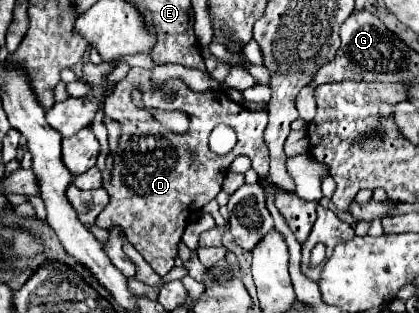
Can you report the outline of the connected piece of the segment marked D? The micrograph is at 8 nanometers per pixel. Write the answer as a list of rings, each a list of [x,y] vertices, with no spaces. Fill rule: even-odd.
[[[130,68],[130,72],[126,74],[126,78],[122,78],[114,90],[112,96],[106,98],[106,106],[104,106],[106,116],[122,122],[124,132],[120,136],[120,148],[118,154],[114,156],[114,170],[112,170],[112,182],[104,184],[106,192],[110,194],[110,202],[108,206],[100,212],[100,216],[96,218],[96,226],[100,228],[108,228],[108,226],[122,226],[126,230],[128,242],[146,258],[146,262],[160,274],[168,274],[174,268],[174,258],[176,258],[176,246],[182,238],[184,228],[188,226],[188,218],[194,210],[202,210],[208,202],[212,202],[218,192],[222,190],[222,180],[226,176],[226,168],[232,164],[232,160],[238,154],[244,156],[256,156],[256,172],[260,176],[268,174],[268,146],[264,146],[264,128],[268,124],[268,114],[266,112],[250,112],[246,108],[242,108],[240,104],[232,102],[224,92],[194,92],[188,90],[184,86],[182,80],[172,80],[168,84],[168,92],[160,92],[160,94],[152,94],[150,92],[150,76],[148,70],[144,68]],[[134,90],[142,90],[142,104],[144,108],[138,108],[132,100],[132,92]],[[150,108],[166,108],[166,110],[184,110],[190,116],[190,128],[186,134],[176,136],[172,132],[164,134],[164,128],[154,120],[154,116],[150,114]],[[218,124],[228,124],[234,126],[236,134],[238,134],[238,142],[234,146],[234,150],[230,154],[218,156],[208,148],[208,136],[212,132],[214,126]]]

